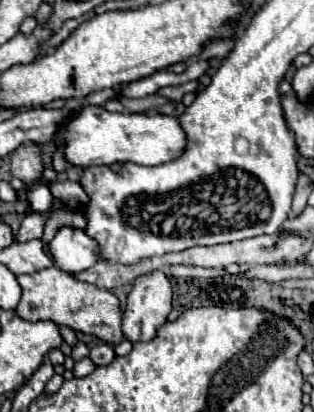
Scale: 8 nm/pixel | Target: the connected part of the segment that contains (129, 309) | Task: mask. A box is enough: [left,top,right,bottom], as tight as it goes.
[122,270,172,342]

